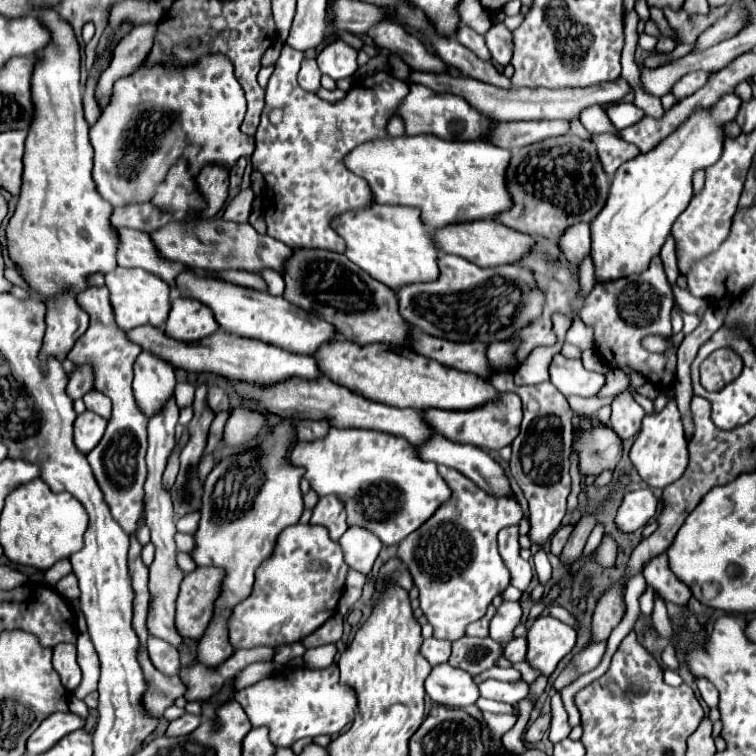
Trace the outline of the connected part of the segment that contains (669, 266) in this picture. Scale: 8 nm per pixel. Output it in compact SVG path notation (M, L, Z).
M671 234L668 236L660 251L660 257L668 281L673 285L677 285L676 280L680 272L677 266L675 240Z

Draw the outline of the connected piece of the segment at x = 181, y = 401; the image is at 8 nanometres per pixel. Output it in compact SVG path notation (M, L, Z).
M177 383L175 401L177 401L179 409L191 407L193 405L193 397L195 397L195 387L193 385L189 385L189 383Z

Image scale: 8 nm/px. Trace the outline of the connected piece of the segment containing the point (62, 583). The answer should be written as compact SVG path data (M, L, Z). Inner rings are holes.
M73 572L61 579L56 584L55 588L68 600L78 598L80 596L78 581Z

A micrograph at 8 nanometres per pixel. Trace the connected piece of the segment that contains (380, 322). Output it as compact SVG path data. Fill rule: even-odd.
M295 247L293 255L285 261L283 279L283 297L309 313L323 317L327 323L335 327L337 335L357 345L405 345L407 323L401 321L401 315L397 315L395 291L375 281L371 275L365 275L365 271L361 271L355 263L349 263L349 259L345 259L343 253Z

